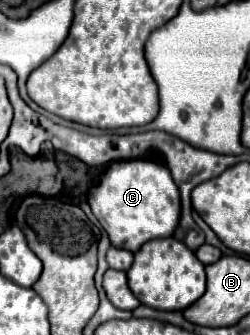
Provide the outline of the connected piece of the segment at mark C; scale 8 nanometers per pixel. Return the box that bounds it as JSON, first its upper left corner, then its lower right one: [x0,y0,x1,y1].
[87,159,179,251]

